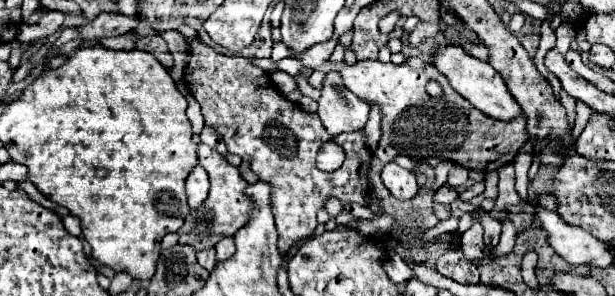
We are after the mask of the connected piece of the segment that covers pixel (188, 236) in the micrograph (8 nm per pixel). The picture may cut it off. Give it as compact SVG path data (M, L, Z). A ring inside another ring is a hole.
M198 144L198 164L210 176L210 194L202 206L190 210L182 228L178 230L178 244L190 244L196 252L214 248L224 236L234 236L248 222L252 208L250 200L244 196L244 188L248 184L240 178L238 168L230 166L222 154L206 144Z

